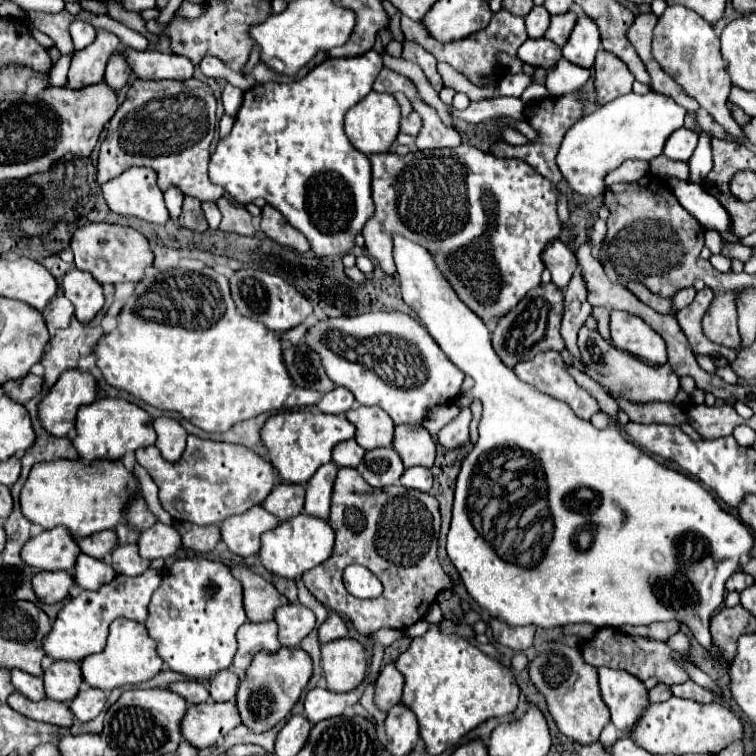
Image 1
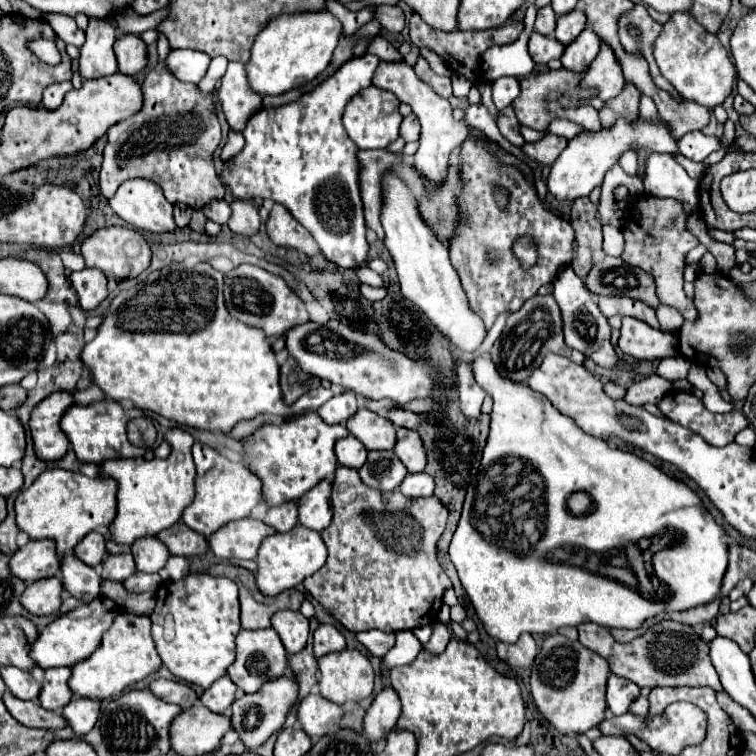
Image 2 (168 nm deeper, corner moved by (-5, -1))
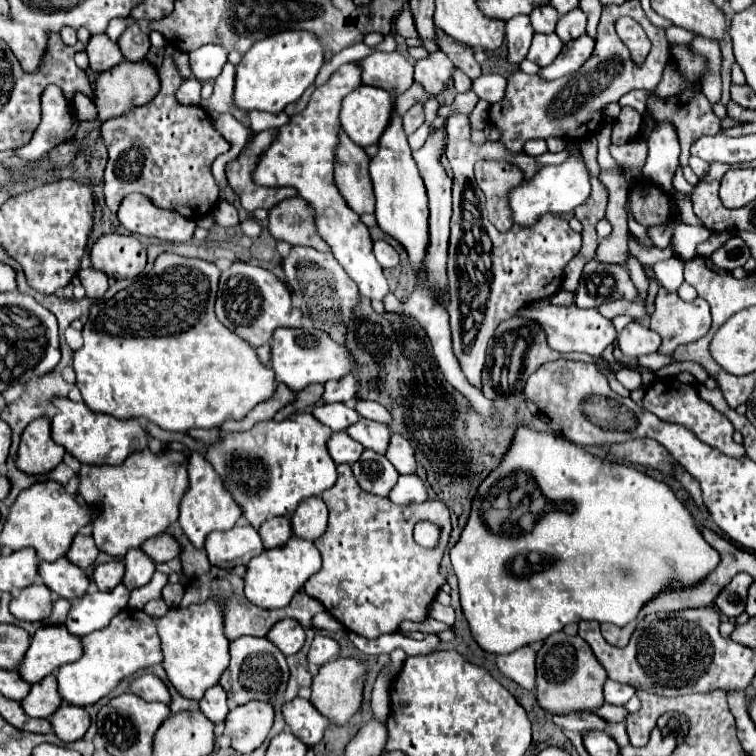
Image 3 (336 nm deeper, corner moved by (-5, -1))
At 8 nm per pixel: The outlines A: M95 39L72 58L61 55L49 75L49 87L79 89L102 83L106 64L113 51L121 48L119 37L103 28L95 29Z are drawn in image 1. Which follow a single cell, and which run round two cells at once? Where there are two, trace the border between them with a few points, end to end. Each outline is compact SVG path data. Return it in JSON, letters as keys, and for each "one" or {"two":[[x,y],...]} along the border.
{"A":{"two":[[71,58],[67,71],[67,84]]}}

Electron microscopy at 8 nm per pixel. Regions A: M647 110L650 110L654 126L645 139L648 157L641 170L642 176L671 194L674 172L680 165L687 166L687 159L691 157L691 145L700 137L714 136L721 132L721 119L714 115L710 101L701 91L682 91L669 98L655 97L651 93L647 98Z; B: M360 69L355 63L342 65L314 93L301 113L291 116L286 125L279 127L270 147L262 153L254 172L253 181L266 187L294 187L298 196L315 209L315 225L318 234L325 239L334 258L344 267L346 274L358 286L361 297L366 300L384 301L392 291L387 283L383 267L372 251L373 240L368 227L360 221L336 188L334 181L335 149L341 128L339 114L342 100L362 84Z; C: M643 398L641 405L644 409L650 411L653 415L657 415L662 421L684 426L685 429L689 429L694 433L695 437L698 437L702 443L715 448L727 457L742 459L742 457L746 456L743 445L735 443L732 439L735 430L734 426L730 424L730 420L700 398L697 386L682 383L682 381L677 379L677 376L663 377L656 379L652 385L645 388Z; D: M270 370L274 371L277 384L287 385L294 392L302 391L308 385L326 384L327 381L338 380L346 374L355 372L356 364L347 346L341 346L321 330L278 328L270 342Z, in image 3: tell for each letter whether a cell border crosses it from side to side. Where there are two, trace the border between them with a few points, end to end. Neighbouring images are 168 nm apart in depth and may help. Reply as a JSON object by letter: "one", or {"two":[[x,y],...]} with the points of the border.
{"A":{"two":[[654,122],[667,120],[675,129],[680,147],[678,156],[680,164]]},"B":"one","C":"one","D":"one"}

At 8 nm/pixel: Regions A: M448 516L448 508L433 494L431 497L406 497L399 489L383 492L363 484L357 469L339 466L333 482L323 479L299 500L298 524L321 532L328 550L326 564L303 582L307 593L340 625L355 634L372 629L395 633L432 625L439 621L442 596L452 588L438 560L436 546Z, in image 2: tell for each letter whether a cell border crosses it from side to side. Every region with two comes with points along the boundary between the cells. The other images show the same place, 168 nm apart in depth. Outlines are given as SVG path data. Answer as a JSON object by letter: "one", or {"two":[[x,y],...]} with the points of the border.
{"A":{"two":[[333,482],[330,497],[331,520],[320,531]]}}

